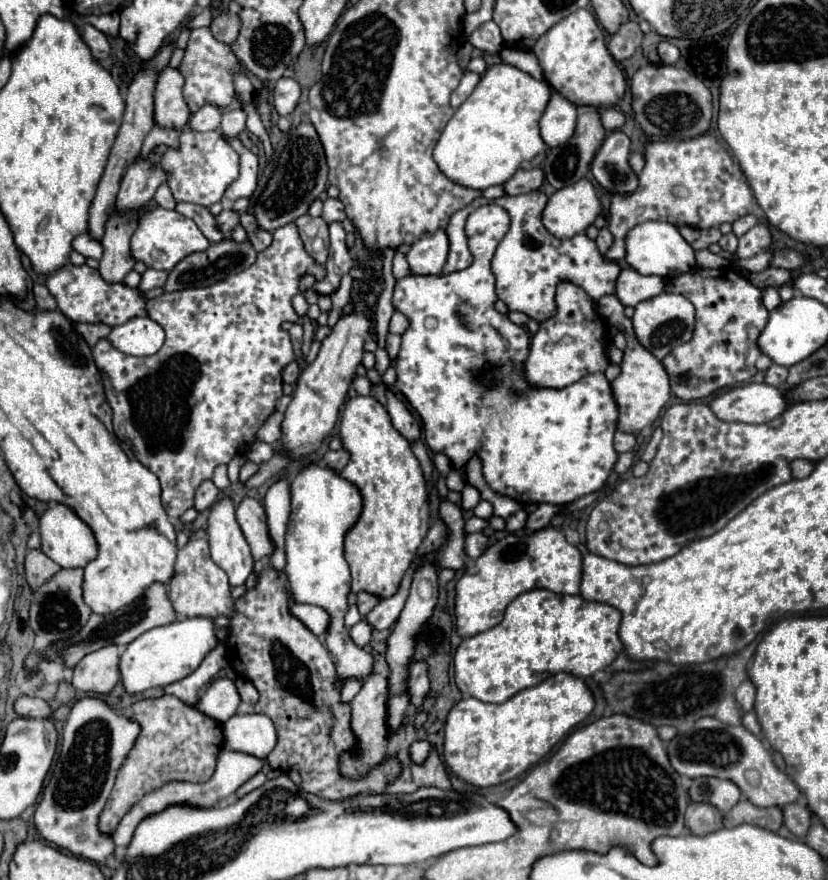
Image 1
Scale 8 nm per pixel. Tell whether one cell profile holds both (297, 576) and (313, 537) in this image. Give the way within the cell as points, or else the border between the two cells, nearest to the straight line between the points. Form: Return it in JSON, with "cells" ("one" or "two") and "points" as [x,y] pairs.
{"cells":"one","points":[[304,557]]}

